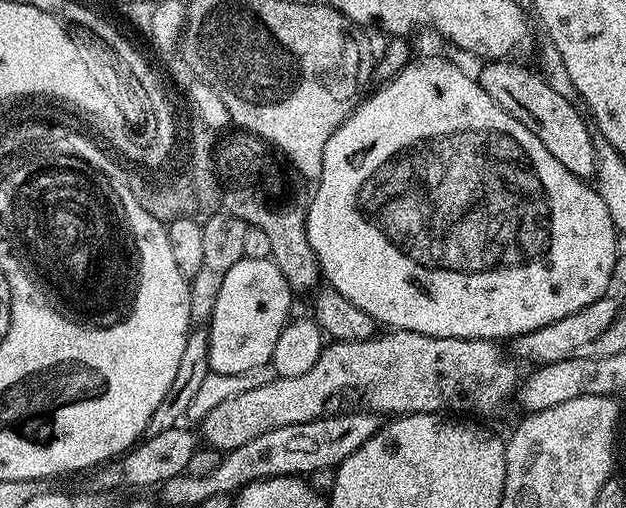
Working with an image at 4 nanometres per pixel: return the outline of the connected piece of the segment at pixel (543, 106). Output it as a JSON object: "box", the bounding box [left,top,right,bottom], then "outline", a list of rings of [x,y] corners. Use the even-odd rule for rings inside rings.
{"box":[476,59,597,178],"outline":[[[511,59],[486,60],[481,73],[476,74],[477,82],[491,99],[495,99],[495,103],[499,103],[499,107],[503,107],[503,111],[507,111],[507,115],[511,115],[511,119],[519,119],[519,123],[523,123],[523,127],[527,127],[527,131],[531,131],[531,135],[535,135],[535,139],[539,139],[543,147],[547,147],[547,151],[551,151],[551,155],[571,171],[571,175],[592,178],[597,171],[597,145],[590,124],[577,111],[578,106],[573,106],[570,98],[559,95],[540,72],[532,73],[514,63]]]}

